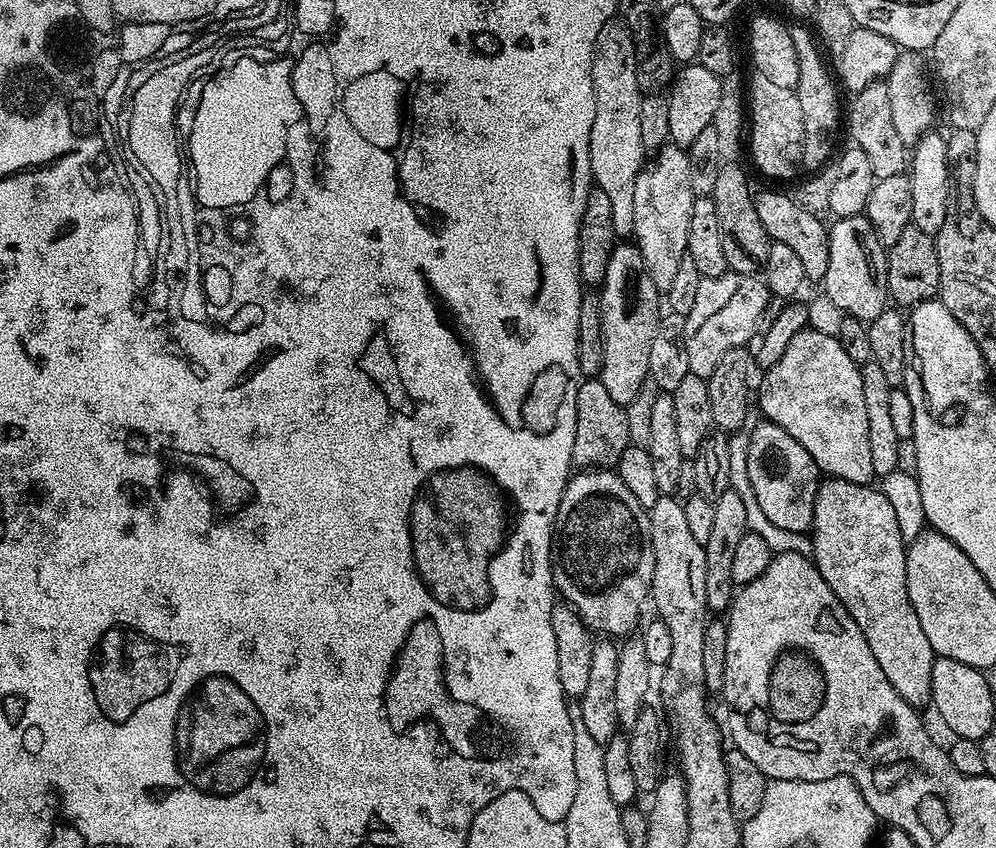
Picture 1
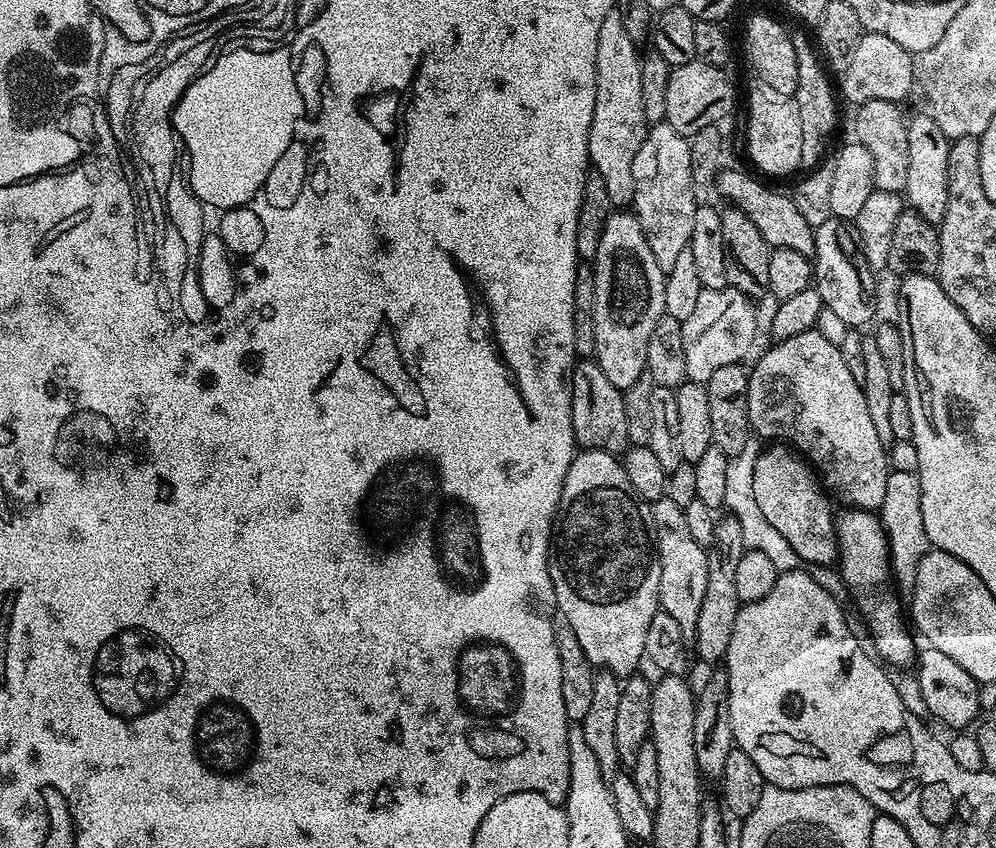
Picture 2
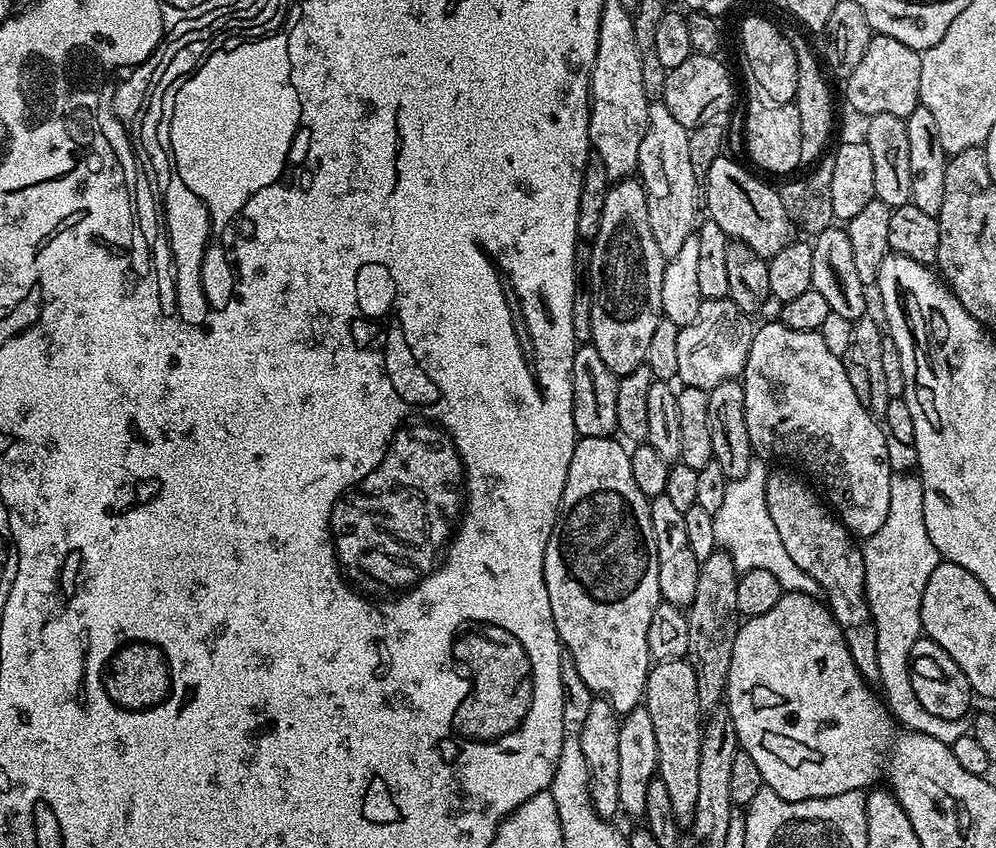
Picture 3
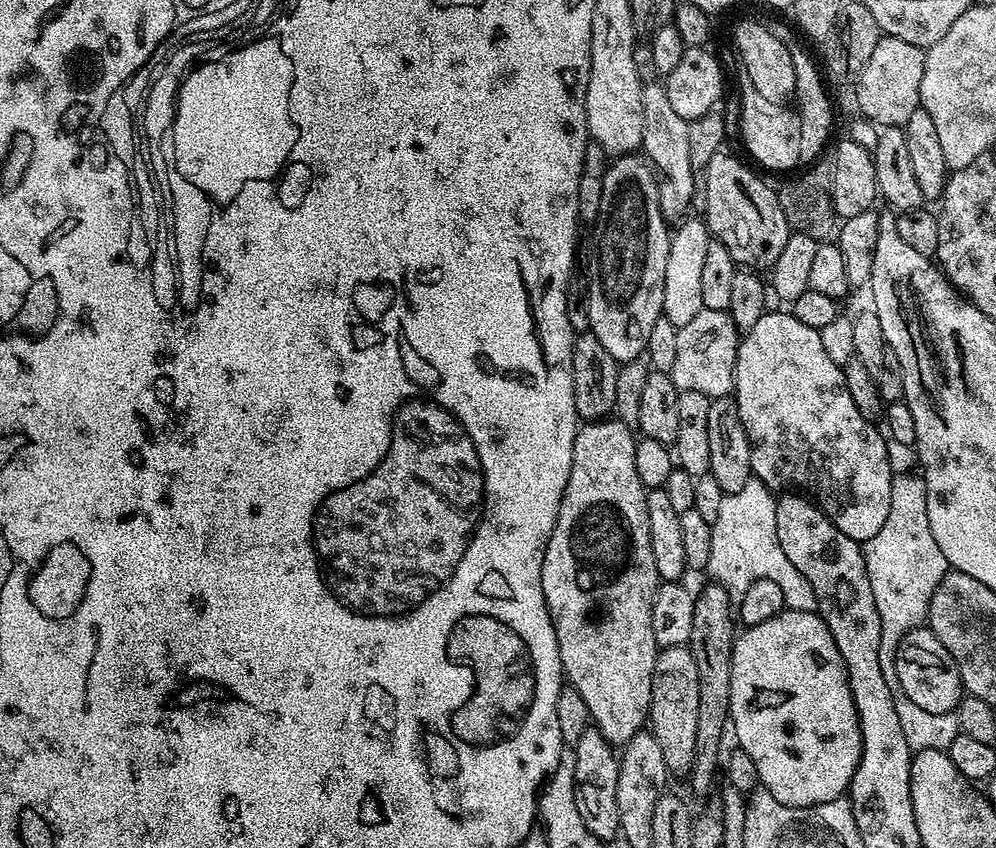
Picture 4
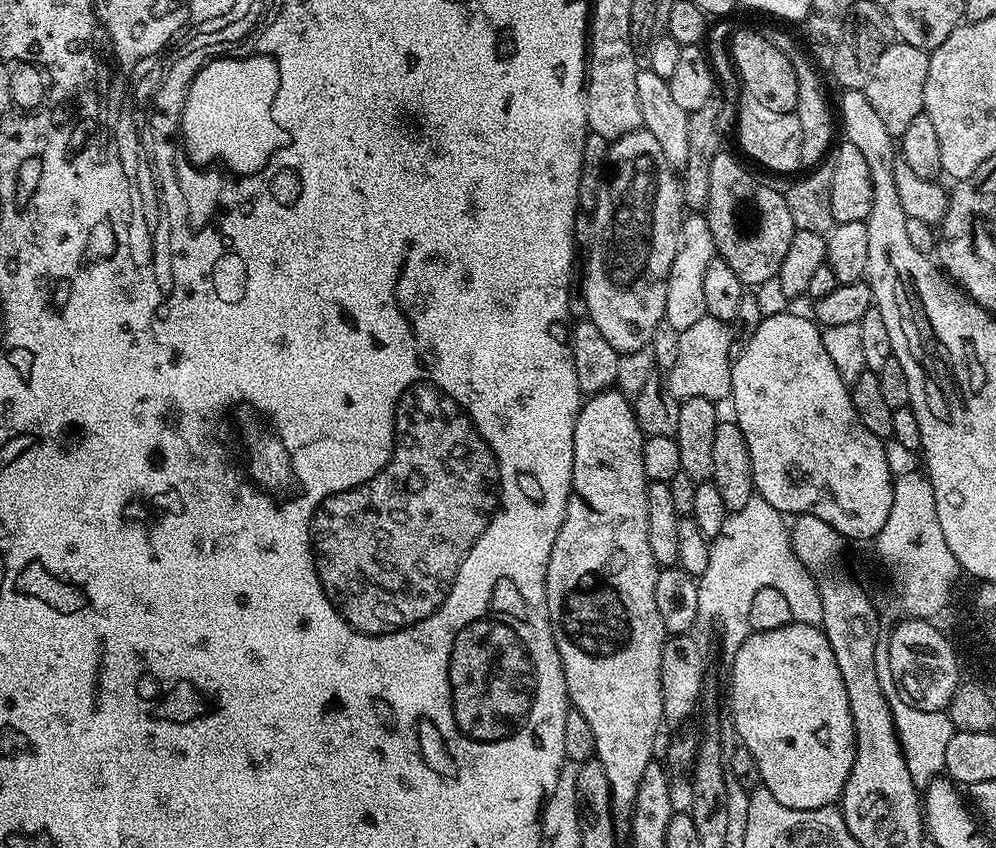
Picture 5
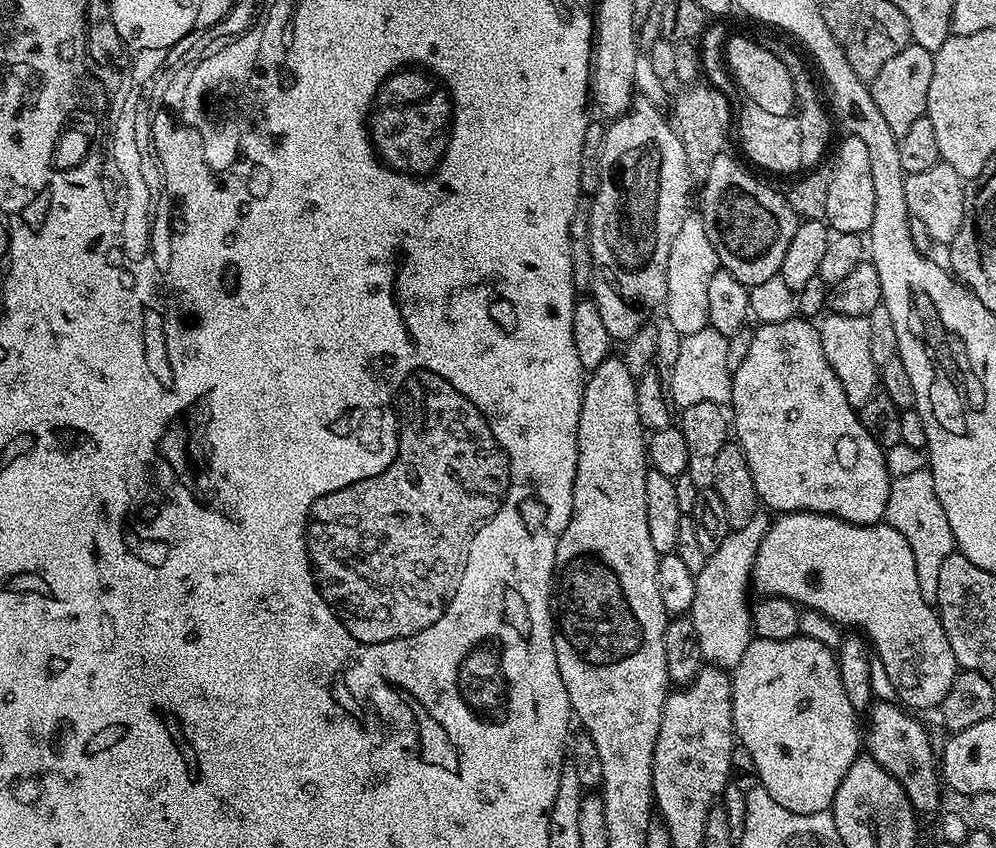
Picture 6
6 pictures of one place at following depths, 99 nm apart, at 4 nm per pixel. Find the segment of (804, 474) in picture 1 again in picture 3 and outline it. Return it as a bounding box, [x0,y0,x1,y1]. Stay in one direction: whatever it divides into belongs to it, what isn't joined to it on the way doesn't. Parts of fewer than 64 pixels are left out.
[765,471,880,682]

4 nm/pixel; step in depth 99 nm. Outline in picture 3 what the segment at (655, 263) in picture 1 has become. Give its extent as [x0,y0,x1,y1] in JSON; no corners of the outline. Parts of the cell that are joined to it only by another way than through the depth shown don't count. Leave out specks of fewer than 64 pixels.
[638,102,702,261]

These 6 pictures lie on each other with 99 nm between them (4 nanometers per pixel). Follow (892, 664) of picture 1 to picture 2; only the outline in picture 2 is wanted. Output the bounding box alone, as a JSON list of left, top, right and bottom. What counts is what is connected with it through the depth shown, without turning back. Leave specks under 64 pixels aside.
[835,507,918,669]

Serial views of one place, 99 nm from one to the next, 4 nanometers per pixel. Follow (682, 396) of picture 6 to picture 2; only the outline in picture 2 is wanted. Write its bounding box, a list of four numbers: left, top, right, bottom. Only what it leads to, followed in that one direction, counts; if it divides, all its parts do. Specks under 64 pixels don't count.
[682,286,756,384]

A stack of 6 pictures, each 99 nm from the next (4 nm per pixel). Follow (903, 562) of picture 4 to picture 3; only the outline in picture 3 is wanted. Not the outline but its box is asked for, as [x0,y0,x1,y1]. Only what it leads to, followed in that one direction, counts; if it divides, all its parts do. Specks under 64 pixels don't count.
[862,471,969,746]

